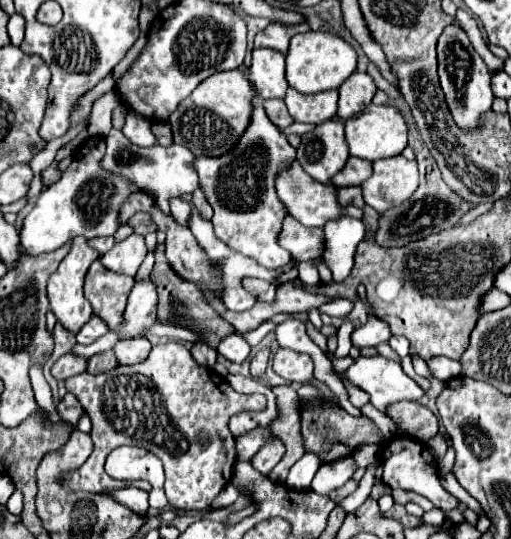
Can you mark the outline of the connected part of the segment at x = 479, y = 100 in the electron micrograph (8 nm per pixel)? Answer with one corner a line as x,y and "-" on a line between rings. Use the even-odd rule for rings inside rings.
457,23
447,27
445,33
439,37
437,59
439,59
441,87
445,93
447,107
455,119
455,125
465,133
477,131
481,127
481,115
491,109
495,99
491,91
491,73
485,61
479,57
479,53
473,53
469,37
465,37
465,31

